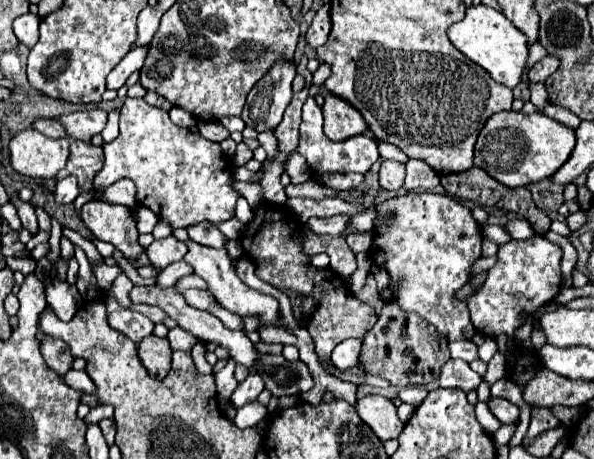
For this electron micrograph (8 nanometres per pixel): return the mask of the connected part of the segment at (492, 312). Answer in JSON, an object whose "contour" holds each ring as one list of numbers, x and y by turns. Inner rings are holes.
{"contour":[[532,235,524,241,508,241,500,245,496,253,496,265,490,269,484,287,466,301,474,329,490,337,506,333,508,339,514,341,514,331,522,325,522,317,550,303,560,293,560,259,562,249,542,235]]}

